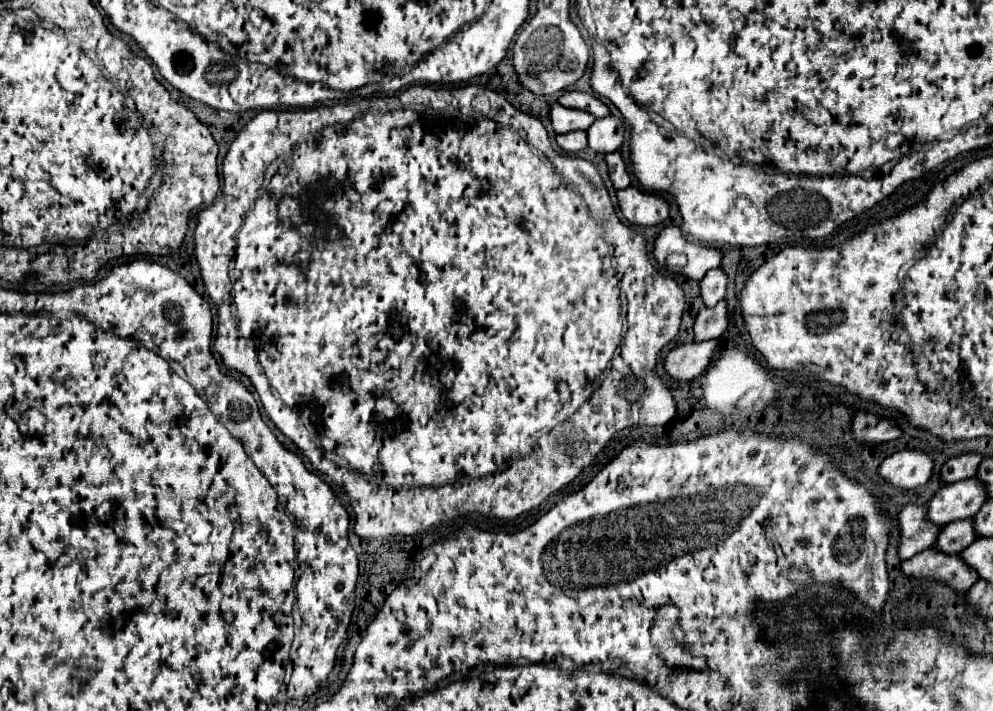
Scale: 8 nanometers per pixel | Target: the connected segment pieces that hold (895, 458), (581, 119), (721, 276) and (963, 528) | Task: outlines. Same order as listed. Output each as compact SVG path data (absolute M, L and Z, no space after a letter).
M901 450L887 456L877 474L887 484L899 490L913 490L923 486L933 470L933 460L919 450Z
M555 102L551 106L549 116L551 116L553 130L557 134L567 134L567 132L573 132L573 130L587 130L593 124L593 120L595 120L589 112L571 110L571 108L561 106L559 102Z
M715 268L715 270L709 270L705 274L705 278L699 282L699 288L701 288L701 298L703 298L703 304L705 306L715 306L719 300L723 300L725 296L725 290L727 290L727 276L721 268Z
M957 520L957 522L947 524L937 534L937 540L933 542L933 546L937 546L937 550L941 550L945 554L959 554L973 540L975 540L973 522L971 520Z

